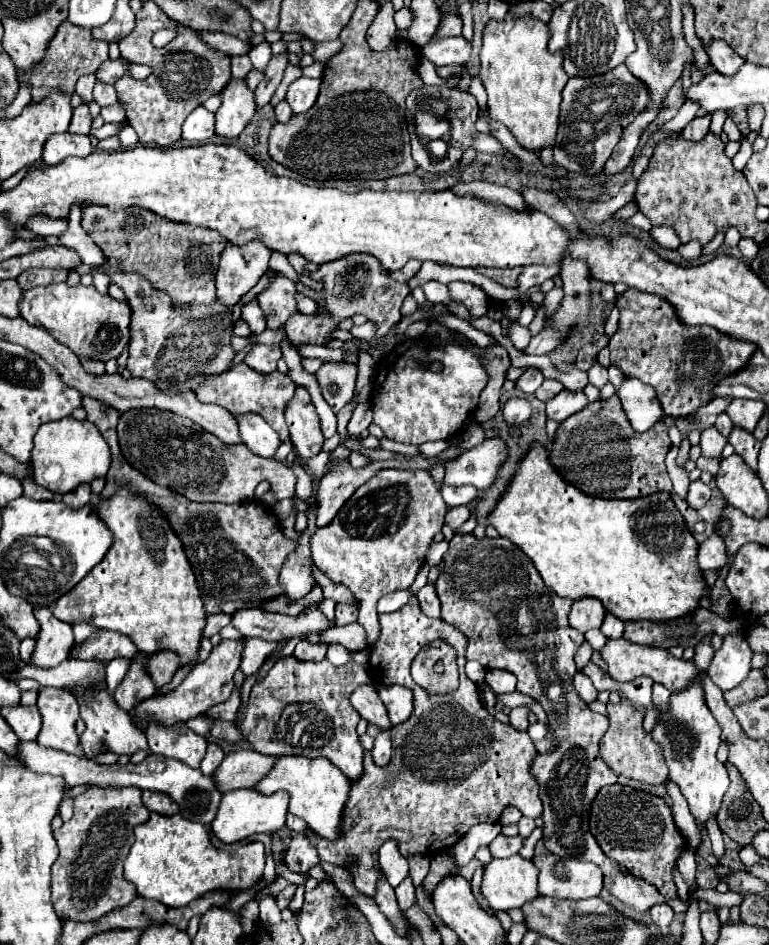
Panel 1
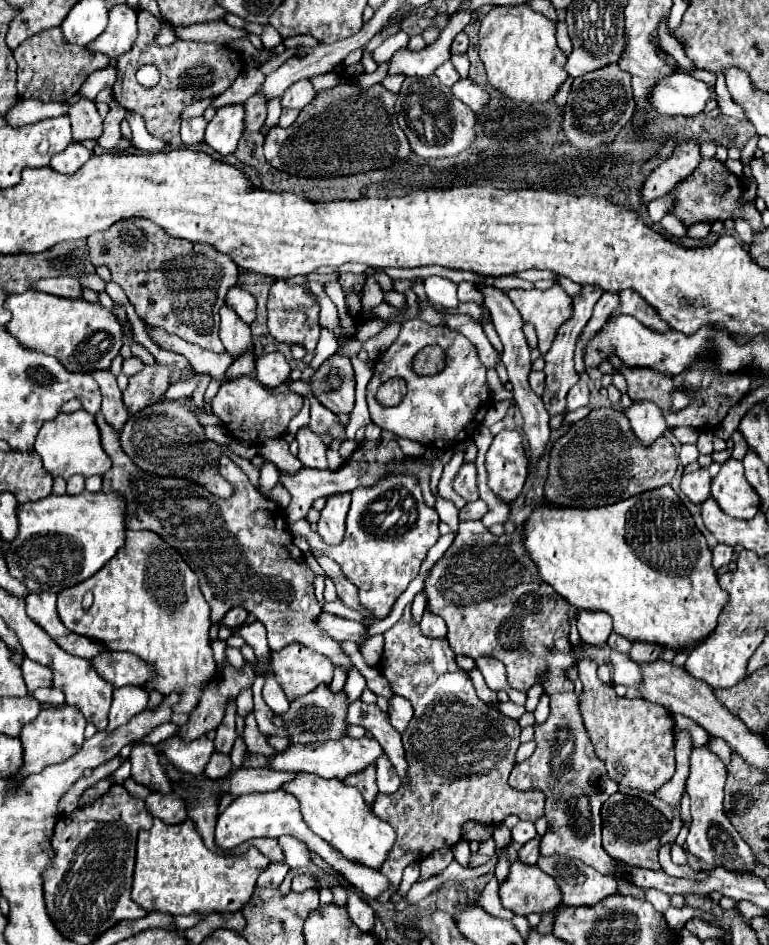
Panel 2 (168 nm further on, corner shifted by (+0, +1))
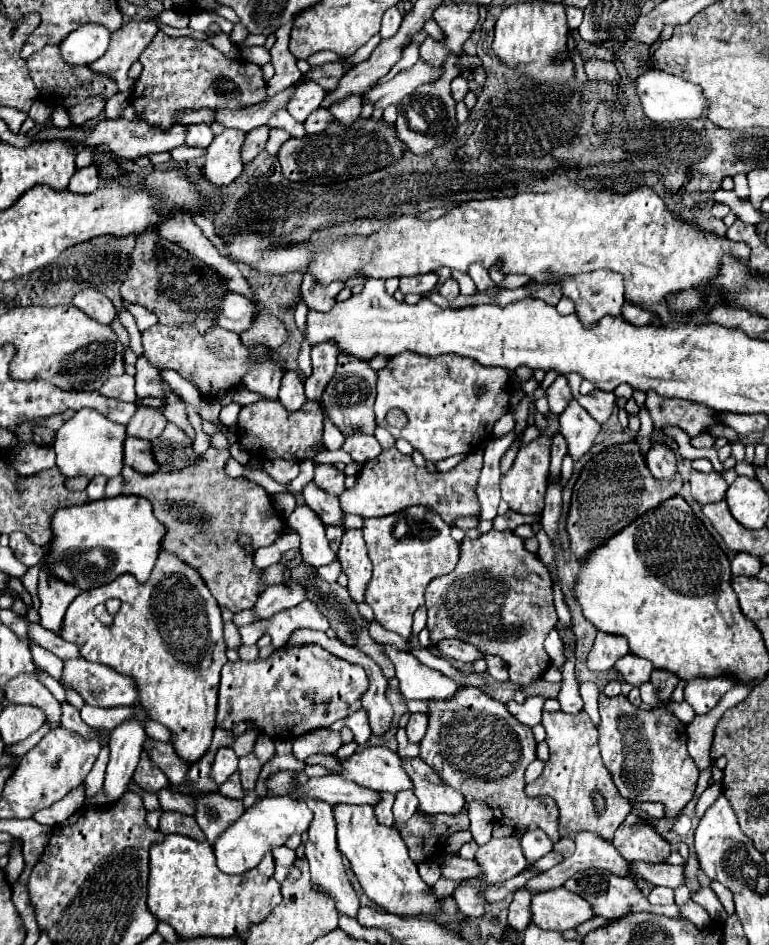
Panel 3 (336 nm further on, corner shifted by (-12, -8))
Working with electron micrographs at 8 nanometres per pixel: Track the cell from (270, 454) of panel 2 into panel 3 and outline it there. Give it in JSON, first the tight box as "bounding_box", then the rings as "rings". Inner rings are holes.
{"bounding_box":[303,482,343,526],"rings":[[[309,482],[307,488],[303,490],[303,498],[307,502],[307,506],[311,506],[319,518],[323,520],[325,526],[343,526],[343,510],[339,506],[339,500],[327,492],[323,492],[321,488],[315,486],[315,482]]]}

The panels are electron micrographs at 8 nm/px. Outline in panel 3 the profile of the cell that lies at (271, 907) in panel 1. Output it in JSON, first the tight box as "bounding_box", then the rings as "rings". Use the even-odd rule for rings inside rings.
{"bounding_box":[271,846,295,882],"rings":[[[281,846],[281,848],[275,848],[271,854],[275,858],[275,880],[283,882],[289,874],[289,868],[295,862],[295,852],[289,850],[287,846]]]}

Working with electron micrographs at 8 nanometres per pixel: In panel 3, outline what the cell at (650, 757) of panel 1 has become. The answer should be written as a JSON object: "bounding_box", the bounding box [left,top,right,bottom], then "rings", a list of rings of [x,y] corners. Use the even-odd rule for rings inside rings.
{"bounding_box":[599,694,699,818],"rings":[[[601,694],[599,712],[601,756],[619,794],[627,800],[661,802],[665,806],[665,818],[677,818],[693,798],[699,778],[699,768],[687,754],[685,724],[663,708],[643,710],[641,714],[641,708],[633,706],[621,694],[613,698]]]}

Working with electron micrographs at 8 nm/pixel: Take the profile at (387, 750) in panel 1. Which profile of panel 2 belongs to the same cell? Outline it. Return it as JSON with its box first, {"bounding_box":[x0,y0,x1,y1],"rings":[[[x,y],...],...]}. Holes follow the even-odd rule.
{"bounding_box":[375,755,401,793],"rings":[[[379,755],[379,761],[375,761],[377,767],[377,787],[381,793],[395,793],[401,785],[401,777],[395,773],[395,769],[391,769],[391,761],[387,759],[387,755]]]}

